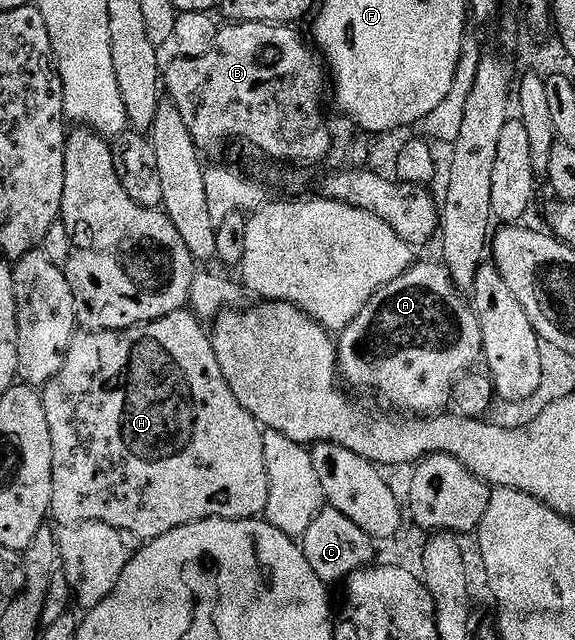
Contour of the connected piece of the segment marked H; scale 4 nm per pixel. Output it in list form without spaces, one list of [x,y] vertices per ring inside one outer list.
[[[179,311],[169,313],[168,316],[161,317],[159,321],[148,321],[144,325],[123,331],[111,331],[109,333],[75,332],[74,341],[66,353],[64,367],[60,371],[60,375],[56,375],[50,380],[49,384],[41,390],[41,395],[44,415],[48,415],[48,435],[52,435],[52,503],[50,504],[50,517],[59,526],[62,524],[62,527],[73,527],[83,525],[86,522],[98,522],[117,529],[123,534],[129,535],[131,533],[132,536],[139,537],[139,542],[149,543],[155,541],[157,537],[171,533],[173,529],[179,529],[197,521],[249,521],[265,514],[266,504],[268,503],[268,471],[266,470],[266,460],[264,459],[264,430],[254,418],[246,414],[244,407],[240,407],[236,395],[232,395],[232,387],[228,387],[228,383],[224,379],[224,371],[220,371],[220,363],[216,363],[216,351],[210,342],[210,333],[207,326],[193,312]]]

